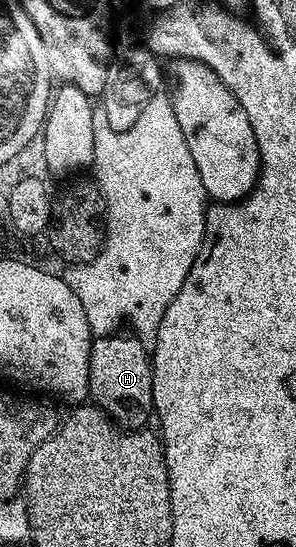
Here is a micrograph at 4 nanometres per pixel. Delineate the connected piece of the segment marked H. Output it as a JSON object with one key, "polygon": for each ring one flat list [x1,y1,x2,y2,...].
{"polygon":[[120,335,98,336,93,339,88,394,91,403,101,408,113,424,125,430,140,430,154,416,150,352,145,341,136,339,135,335]]}

